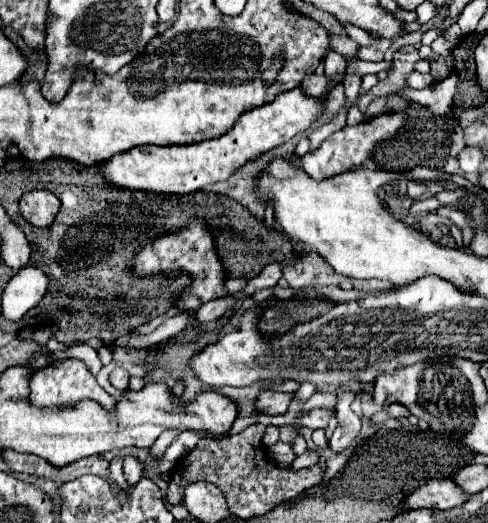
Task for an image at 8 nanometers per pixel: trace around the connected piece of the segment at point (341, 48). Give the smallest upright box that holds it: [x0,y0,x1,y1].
[330,35,358,57]

